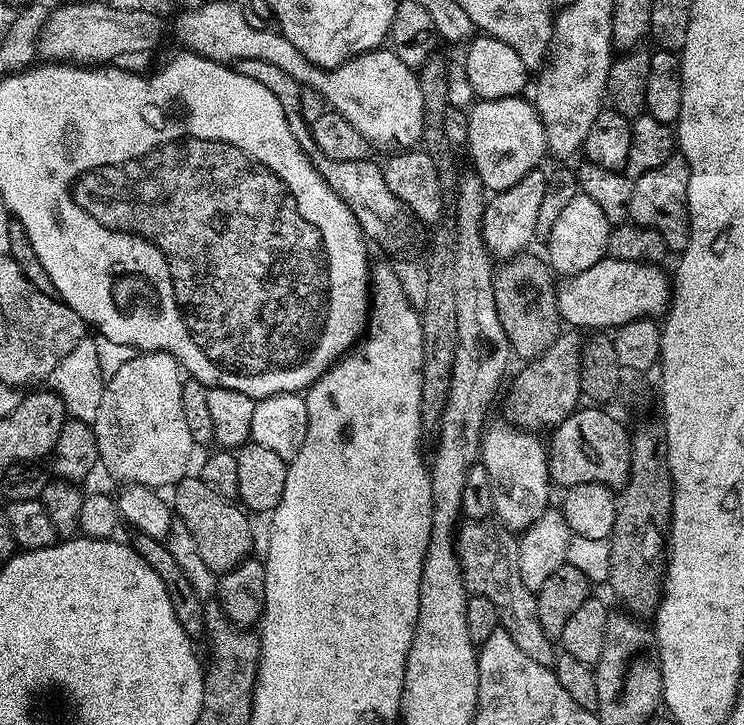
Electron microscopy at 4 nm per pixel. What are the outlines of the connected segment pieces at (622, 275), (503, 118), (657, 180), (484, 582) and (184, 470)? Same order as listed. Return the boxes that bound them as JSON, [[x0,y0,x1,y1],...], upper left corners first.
[[556,259,669,330],[466,95,546,193],[628,154,690,249],[457,521,556,667],[92,351,194,490]]

